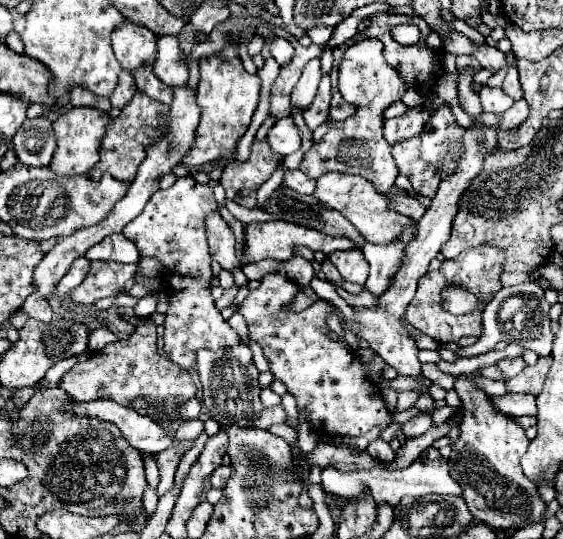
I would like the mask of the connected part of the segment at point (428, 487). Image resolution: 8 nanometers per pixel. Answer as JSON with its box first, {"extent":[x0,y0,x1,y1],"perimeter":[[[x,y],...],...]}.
{"extent":[322,448,462,506],"perimeter":[[[426,448],[408,468],[384,470],[384,468],[370,468],[370,470],[338,470],[338,468],[322,468],[322,488],[326,494],[336,494],[346,500],[358,500],[362,494],[370,494],[376,502],[396,506],[402,496],[422,498],[426,494],[444,494],[444,496],[462,496],[460,486],[452,480],[448,472],[448,462],[440,456],[436,448]]]}

